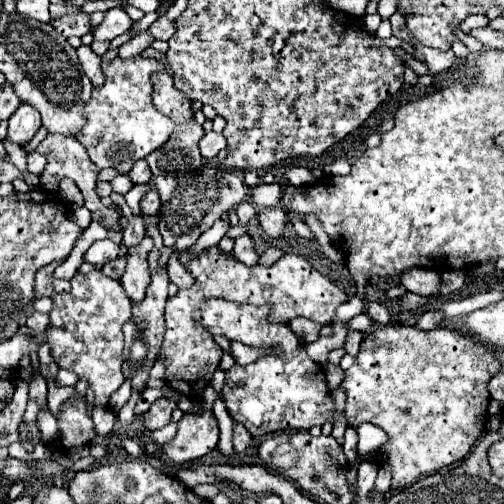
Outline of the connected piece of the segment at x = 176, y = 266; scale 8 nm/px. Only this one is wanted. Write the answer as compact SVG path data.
M170 254L168 258L168 276L170 276L170 282L174 282L178 288L188 288L194 284L192 274L186 272L186 268L176 260L176 254Z

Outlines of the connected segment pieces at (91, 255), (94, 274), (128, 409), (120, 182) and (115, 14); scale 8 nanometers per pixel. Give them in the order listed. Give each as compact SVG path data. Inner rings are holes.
M108 238L98 240L84 254L84 262L88 262L88 264L106 264L106 262L110 262L118 256L118 250L120 250L120 246L114 244L112 240L108 240Z
M100 270L76 274L72 278L72 292L56 296L54 310L50 312L50 328L46 334L50 352L60 368L72 370L78 378L88 380L96 394L96 404L108 406L110 396L124 382L122 376L122 326L130 320L132 302L128 300L122 284L108 278Z
M132 390L132 396L128 398L128 402L126 402L126 404L122 406L122 410L118 412L118 422L120 422L122 426L130 426L130 424L132 424L132 420L134 420L134 406L136 406L138 398L140 398L140 392Z
M119 174L118 176L116 176L116 178L114 178L114 180L112 180L110 183L111 183L113 191L123 196L134 185L128 175L122 175L122 174Z
M116 6L104 14L104 22L92 32L94 40L114 40L116 36L128 32L132 28L132 18L126 14L124 8Z

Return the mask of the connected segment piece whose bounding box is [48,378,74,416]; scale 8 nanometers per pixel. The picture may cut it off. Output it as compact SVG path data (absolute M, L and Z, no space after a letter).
M49 378L48 381L48 406L52 410L52 414L58 416L60 412L60 406L72 396L74 388L68 388L68 386L56 386L56 382Z

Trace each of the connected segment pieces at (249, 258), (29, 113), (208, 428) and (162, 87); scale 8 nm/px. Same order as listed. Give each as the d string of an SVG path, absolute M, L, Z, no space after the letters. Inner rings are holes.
M248 234L236 238L236 244L234 244L232 254L234 254L240 262L244 262L246 266L254 266L254 264L258 264L258 258L260 258L254 240L252 240Z
M20 104L20 108L12 114L12 118L8 120L8 138L22 146L26 142L32 140L32 136L38 132L38 128L42 126L40 122L40 114L36 112L36 108L28 106L28 104Z
M202 406L196 414L184 414L176 436L162 446L162 452L174 462L184 464L206 456L218 444L218 424L212 408Z
M168 70L160 72L154 76L154 106L156 110L162 110L166 116L170 116L176 124L176 132L172 134L172 140L168 140L168 144L164 144L164 148L158 148L156 152L152 152L146 162L152 170L154 176L182 176L188 172L194 172L202 166L202 156L198 150L198 142L204 136L202 126L196 122L194 118L194 110L192 110L192 102L174 88L172 84L172 74L168 74Z

